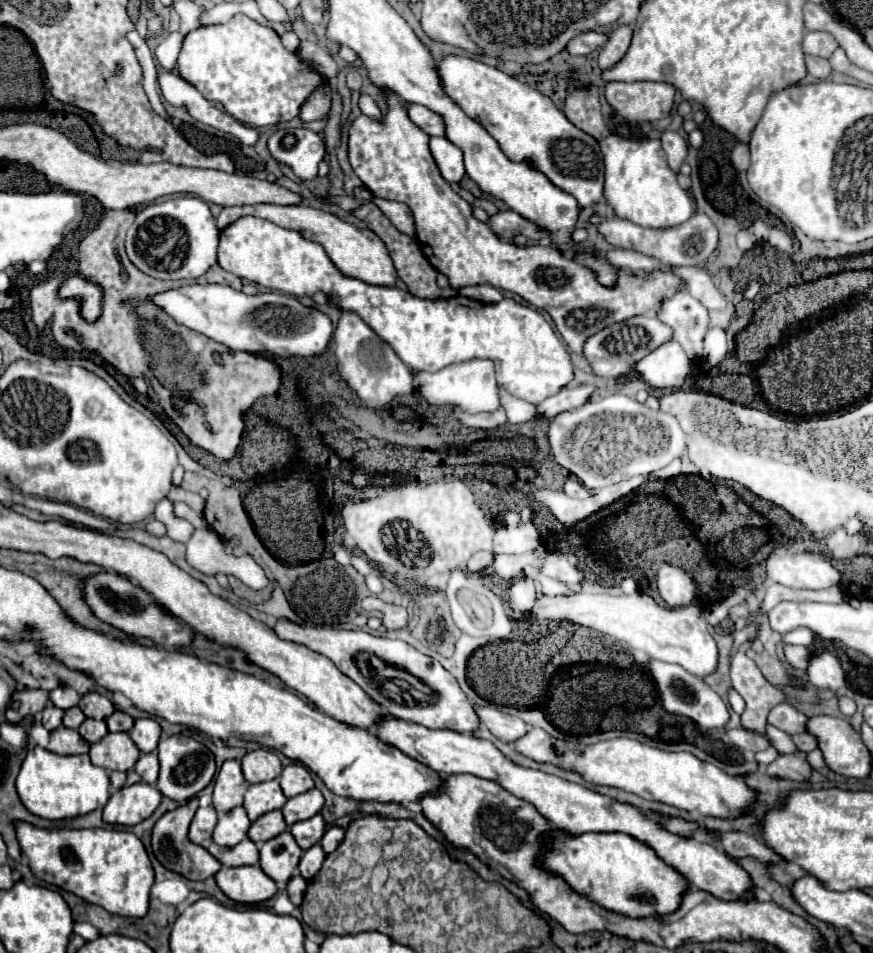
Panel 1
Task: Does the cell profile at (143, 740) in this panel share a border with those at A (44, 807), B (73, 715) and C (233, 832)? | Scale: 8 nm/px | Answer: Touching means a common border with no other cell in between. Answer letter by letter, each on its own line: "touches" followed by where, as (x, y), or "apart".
A: apart
B: apart
C: apart

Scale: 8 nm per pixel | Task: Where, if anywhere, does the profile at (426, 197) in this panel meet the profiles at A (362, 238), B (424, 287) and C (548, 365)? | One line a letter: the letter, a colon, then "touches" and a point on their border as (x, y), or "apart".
A: apart
B: touches (425, 255)
C: touches (561, 338)

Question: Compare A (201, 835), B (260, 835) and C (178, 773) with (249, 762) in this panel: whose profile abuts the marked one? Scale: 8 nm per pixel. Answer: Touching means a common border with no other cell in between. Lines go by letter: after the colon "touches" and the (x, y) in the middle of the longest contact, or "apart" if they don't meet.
A: apart
B: apart
C: apart

